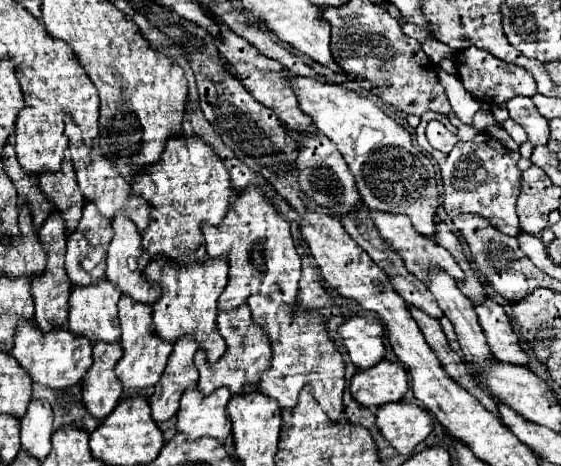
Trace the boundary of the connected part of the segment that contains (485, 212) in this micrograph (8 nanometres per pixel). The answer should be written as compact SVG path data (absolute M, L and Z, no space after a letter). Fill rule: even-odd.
M437 112L423 114L421 124L415 128L417 144L423 150L431 152L439 162L441 178L443 178L443 190L445 190L445 196L443 196L445 212L451 218L455 218L459 214L465 214L465 212L479 214L485 220L489 220L489 224L493 228L501 230L503 234L517 236L521 232L519 230L519 220L517 220L517 214L515 214L515 202L517 202L517 196L519 196L519 178L521 178L521 172L517 170L517 160L521 158L519 152L509 152L505 146L501 146L495 138L491 138L487 134L477 134L477 138L469 140L469 142L457 142L455 148L447 154L437 152L429 146L429 142L425 138L427 120L423 124L423 118L439 120L453 134L457 134L457 128L449 122L449 118L445 118L443 114L437 114Z

